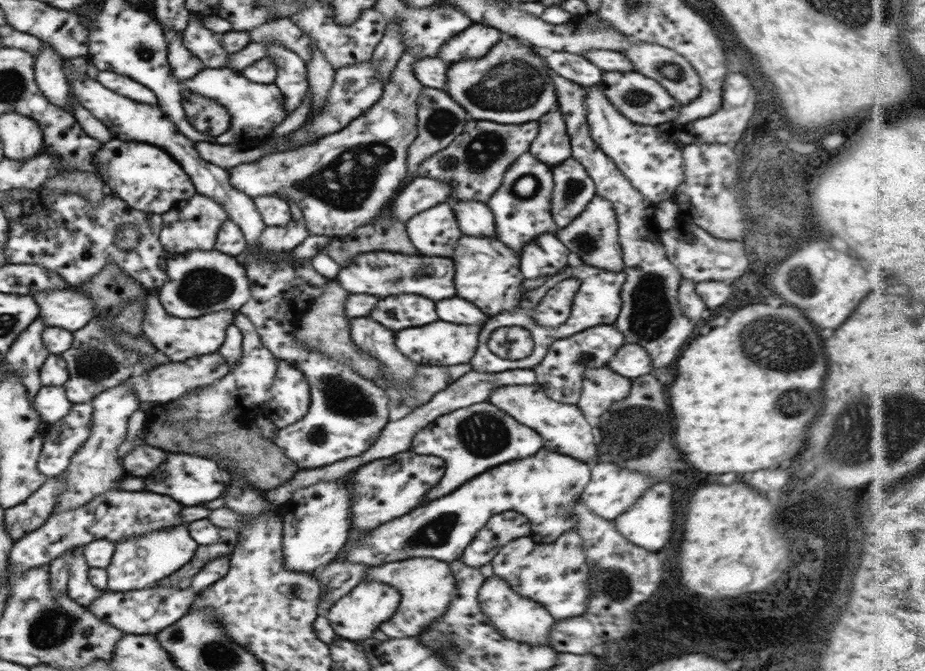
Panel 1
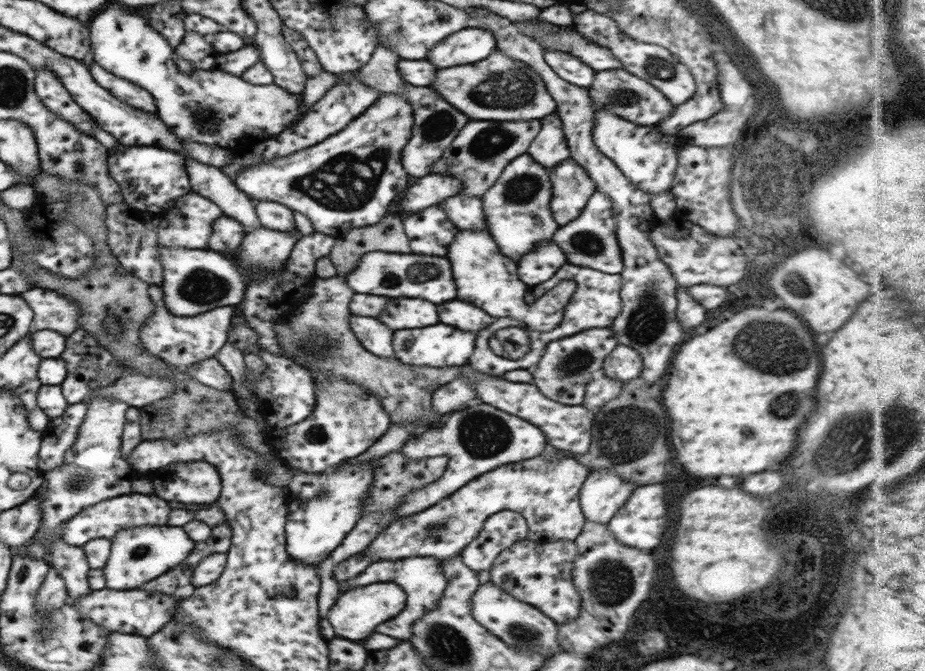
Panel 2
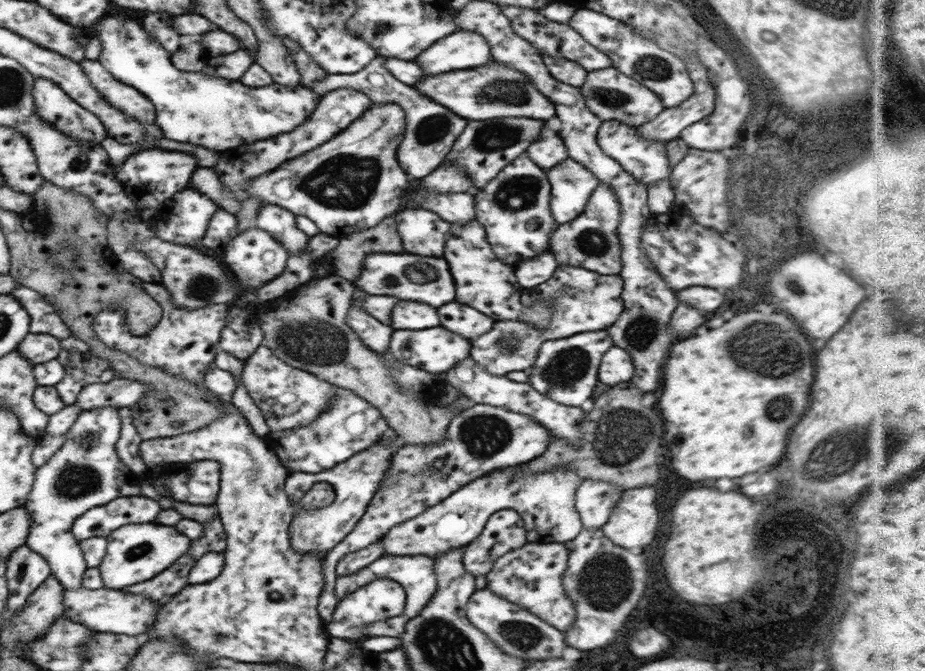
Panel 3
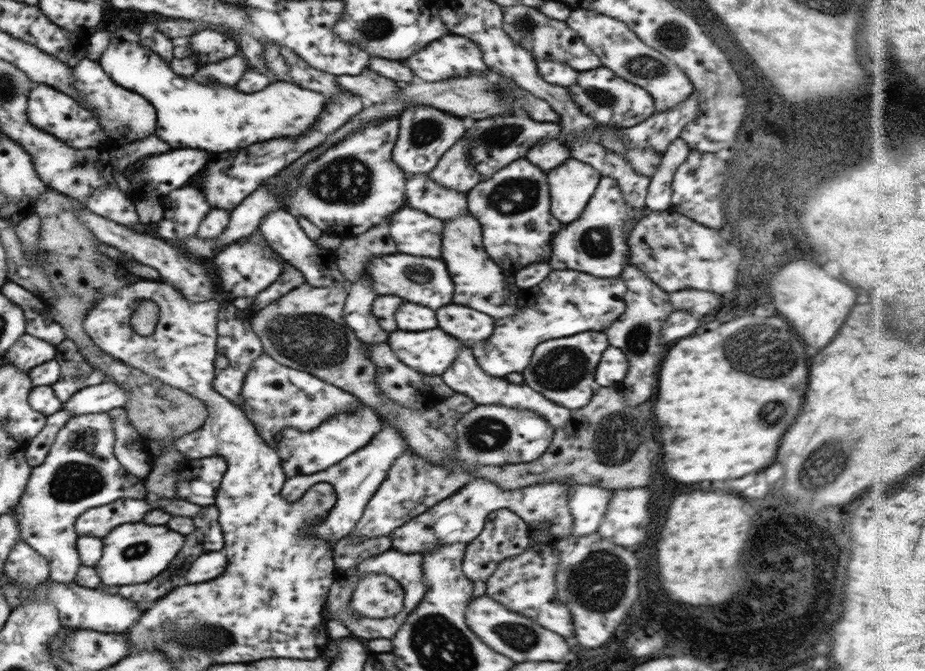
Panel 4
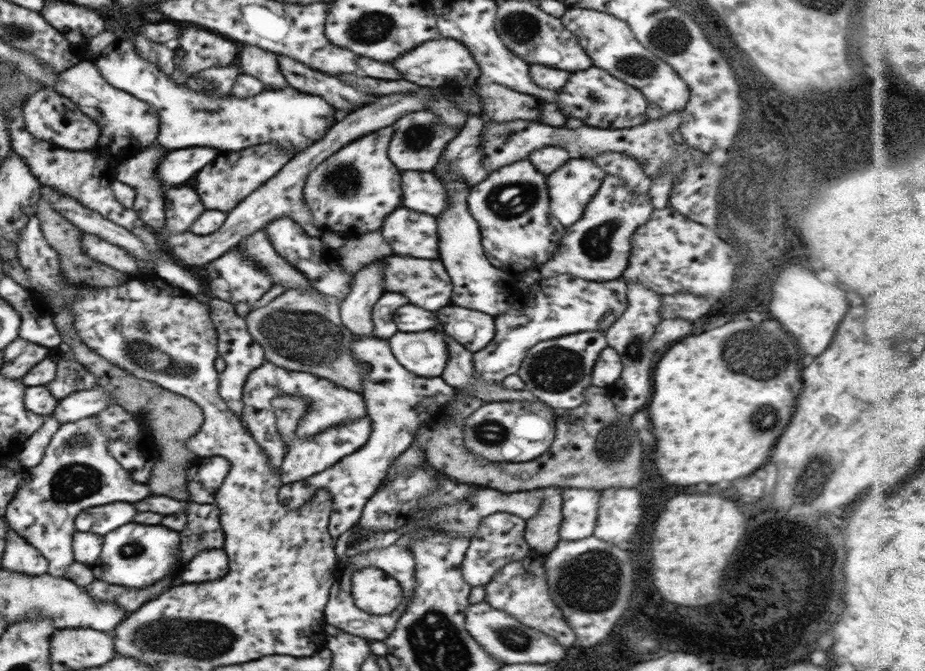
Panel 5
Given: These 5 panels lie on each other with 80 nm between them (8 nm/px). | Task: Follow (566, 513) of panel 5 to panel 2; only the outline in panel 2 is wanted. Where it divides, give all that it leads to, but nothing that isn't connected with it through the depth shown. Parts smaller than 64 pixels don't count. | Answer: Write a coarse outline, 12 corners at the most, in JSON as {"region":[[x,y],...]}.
{"region":[[605,468],[579,492],[586,522],[607,524],[638,487]]}

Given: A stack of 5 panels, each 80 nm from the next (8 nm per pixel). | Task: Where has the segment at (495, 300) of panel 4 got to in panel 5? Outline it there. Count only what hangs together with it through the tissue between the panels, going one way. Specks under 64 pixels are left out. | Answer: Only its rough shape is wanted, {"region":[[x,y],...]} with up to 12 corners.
{"region":[[444,177],[435,217],[452,304],[493,317],[516,292],[482,252],[466,204],[470,185]]}

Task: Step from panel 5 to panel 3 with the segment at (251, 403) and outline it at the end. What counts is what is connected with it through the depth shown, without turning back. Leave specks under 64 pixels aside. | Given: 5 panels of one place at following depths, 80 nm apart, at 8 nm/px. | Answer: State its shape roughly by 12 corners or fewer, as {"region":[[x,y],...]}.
{"region":[[263,344],[242,384],[270,433],[308,426],[335,385]]}

